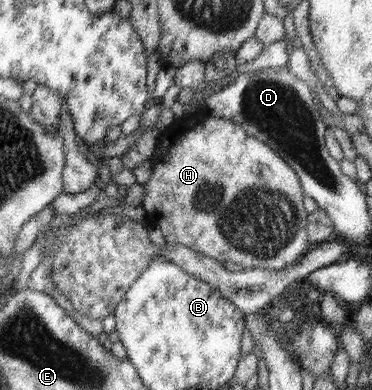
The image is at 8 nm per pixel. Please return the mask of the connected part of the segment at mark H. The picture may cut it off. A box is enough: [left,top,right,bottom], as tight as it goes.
[141,112,309,271]

